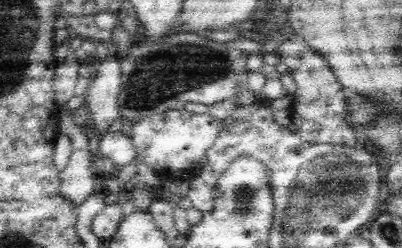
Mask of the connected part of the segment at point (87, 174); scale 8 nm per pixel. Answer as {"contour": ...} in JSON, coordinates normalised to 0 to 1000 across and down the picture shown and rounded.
{"contour":[[[187,569],[187,593],[172,629],[167,665],[147,698],[152,790],[197,827],[216,802],[244,746],[239,702],[226,694],[229,625],[216,569]]]}

